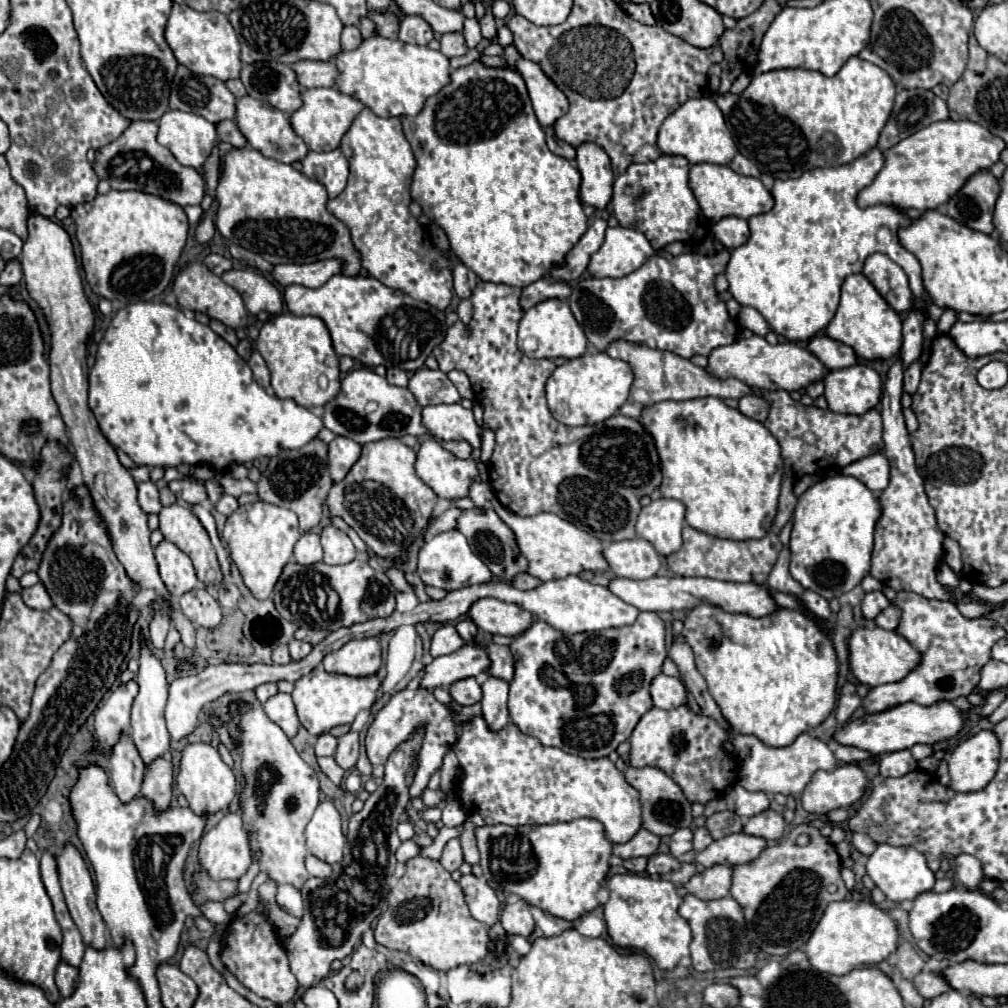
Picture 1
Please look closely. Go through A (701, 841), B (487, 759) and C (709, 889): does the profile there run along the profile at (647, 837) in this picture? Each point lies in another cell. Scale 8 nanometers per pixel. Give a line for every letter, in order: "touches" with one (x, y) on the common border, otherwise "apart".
A: apart
B: touches (628, 839)
C: apart

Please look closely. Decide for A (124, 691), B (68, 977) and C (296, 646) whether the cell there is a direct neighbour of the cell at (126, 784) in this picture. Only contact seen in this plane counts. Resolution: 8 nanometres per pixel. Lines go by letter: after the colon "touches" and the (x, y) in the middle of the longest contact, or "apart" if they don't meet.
A: touches (117, 740)
B: apart
C: apart

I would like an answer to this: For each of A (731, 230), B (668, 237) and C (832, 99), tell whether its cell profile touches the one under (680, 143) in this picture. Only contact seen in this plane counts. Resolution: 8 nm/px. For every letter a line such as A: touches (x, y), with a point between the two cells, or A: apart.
A: apart
B: touches (678, 155)
C: touches (725, 122)

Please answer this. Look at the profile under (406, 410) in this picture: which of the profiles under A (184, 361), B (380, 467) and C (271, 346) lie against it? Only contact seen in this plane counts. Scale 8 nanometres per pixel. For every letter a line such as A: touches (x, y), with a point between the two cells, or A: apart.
A: touches (321, 420)
B: touches (380, 439)
C: touches (334, 397)

